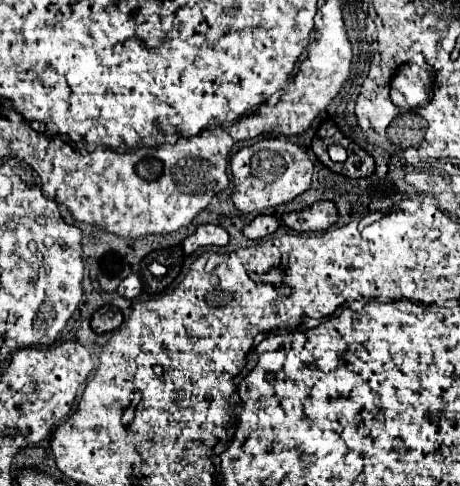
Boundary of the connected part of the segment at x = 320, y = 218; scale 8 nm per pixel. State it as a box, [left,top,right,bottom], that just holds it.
[282,201,338,233]

